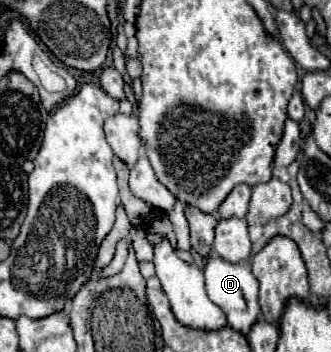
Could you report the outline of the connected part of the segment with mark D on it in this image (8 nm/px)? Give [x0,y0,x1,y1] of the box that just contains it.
[203,254,259,334]

